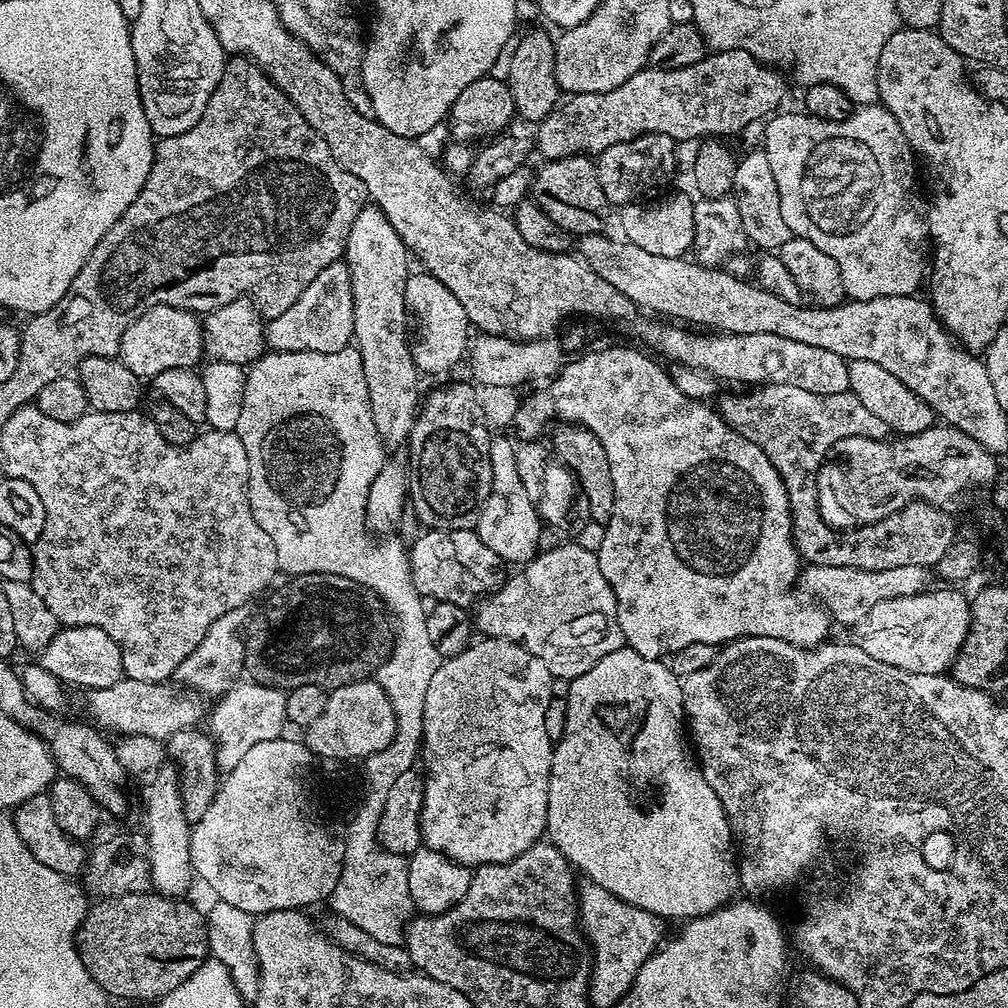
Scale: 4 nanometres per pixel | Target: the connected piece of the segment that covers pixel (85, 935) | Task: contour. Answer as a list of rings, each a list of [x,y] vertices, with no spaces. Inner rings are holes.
[[[155,891],[131,892],[130,894],[122,894],[121,896],[106,896],[97,899],[95,903],[89,907],[88,912],[84,915],[84,921],[80,924],[80,929],[76,932],[76,949],[82,958],[82,962],[86,966],[86,970],[92,975],[96,985],[105,993],[108,992],[112,996],[117,996],[120,1000],[152,1000],[158,1002],[166,994],[170,994],[170,990],[178,990],[178,986],[182,986],[182,982],[186,982],[186,978],[190,978],[190,974],[194,974],[194,970],[198,970],[198,966],[204,964],[209,957],[207,926],[205,924],[205,913],[199,912],[192,904],[187,904],[187,899],[171,898],[161,896]]]

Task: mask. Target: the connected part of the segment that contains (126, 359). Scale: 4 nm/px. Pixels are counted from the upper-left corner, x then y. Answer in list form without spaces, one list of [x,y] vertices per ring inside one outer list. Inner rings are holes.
[[[154,306],[134,318],[130,326],[126,326],[126,332],[120,339],[118,358],[127,368],[134,370],[136,376],[155,378],[162,374],[162,370],[195,369],[201,363],[205,352],[206,334],[202,329],[201,317],[197,313],[190,312],[187,308]]]

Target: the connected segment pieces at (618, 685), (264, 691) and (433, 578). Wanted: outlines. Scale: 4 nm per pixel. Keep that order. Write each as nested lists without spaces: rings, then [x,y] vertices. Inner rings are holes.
[[[625,646],[606,654],[606,658],[590,666],[586,674],[577,676],[567,688],[568,713],[564,716],[564,733],[558,736],[552,749],[552,773],[548,779],[547,839],[555,844],[557,850],[575,869],[581,868],[588,875],[585,877],[589,881],[610,890],[620,900],[626,900],[636,908],[650,910],[655,916],[705,916],[717,912],[725,904],[733,903],[737,895],[736,887],[742,884],[742,877],[738,871],[738,852],[734,847],[728,815],[724,813],[724,807],[715,789],[704,777],[704,770],[686,739],[686,713],[681,677],[676,676],[663,659],[651,660]]]
[[[238,682],[224,696],[215,701],[212,708],[212,732],[214,764],[221,773],[227,774],[242,762],[242,758],[258,742],[270,742],[281,735],[286,727],[286,695],[281,689],[268,688],[255,682]],[[216,744],[216,748],[215,748]]]
[[[472,528],[462,530],[426,530],[422,536],[410,546],[408,552],[408,565],[412,568],[412,581],[421,597],[429,598],[436,602],[450,602],[468,606],[468,603],[479,601],[485,594],[495,593],[496,589],[504,583],[506,579],[505,565],[494,550],[487,548],[482,542],[482,538]]]

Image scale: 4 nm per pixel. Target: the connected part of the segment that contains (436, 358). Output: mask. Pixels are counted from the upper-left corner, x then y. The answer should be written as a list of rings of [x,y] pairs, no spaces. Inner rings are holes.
[[[425,272],[411,273],[406,282],[404,303],[418,326],[412,338],[412,360],[419,373],[442,374],[467,355],[470,323],[458,298],[442,282]]]

